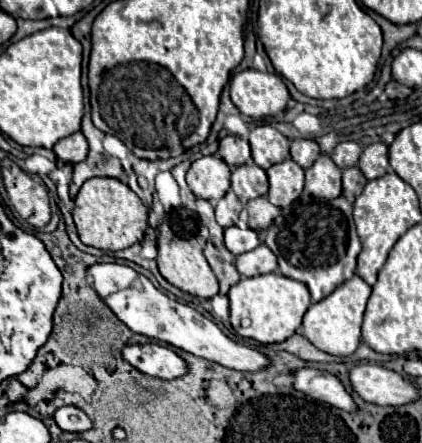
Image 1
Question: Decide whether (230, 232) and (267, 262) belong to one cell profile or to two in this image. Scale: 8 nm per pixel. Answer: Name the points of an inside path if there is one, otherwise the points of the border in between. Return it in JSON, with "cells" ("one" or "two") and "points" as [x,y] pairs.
{"cells":"two","points":[[236,256],[241,255],[241,253],[247,253],[247,251],[252,251],[253,249],[256,249],[263,241]]}

